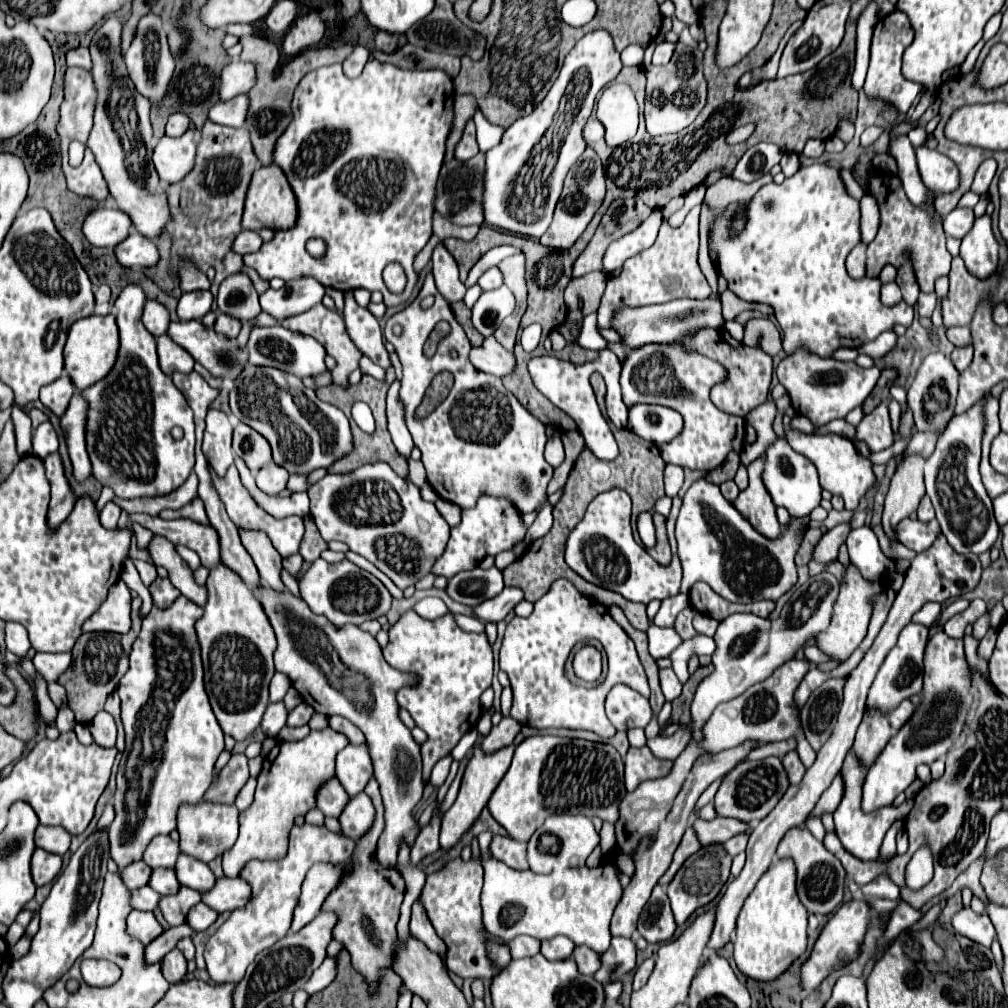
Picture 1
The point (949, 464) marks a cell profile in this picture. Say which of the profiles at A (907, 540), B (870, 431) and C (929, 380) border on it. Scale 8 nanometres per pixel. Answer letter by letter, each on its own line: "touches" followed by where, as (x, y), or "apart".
A: touches (939, 526)
B: apart
C: touches (947, 425)

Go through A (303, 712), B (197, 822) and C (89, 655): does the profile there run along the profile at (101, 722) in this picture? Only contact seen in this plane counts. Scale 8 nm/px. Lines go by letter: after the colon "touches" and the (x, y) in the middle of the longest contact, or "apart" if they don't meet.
A: apart
B: apart
C: touches (94, 716)

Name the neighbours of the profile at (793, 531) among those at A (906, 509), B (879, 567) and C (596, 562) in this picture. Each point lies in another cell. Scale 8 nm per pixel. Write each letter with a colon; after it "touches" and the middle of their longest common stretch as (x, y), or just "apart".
A: apart
B: apart
C: touches (681, 571)

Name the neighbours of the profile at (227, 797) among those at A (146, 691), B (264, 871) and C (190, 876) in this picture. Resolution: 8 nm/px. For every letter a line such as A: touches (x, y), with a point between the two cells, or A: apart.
A: touches (208, 786)
B: apart
C: apart

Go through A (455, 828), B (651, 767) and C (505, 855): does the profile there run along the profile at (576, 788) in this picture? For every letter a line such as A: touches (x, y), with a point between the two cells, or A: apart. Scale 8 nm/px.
A: touches (502, 777)
B: touches (623, 776)
C: touches (515, 839)

